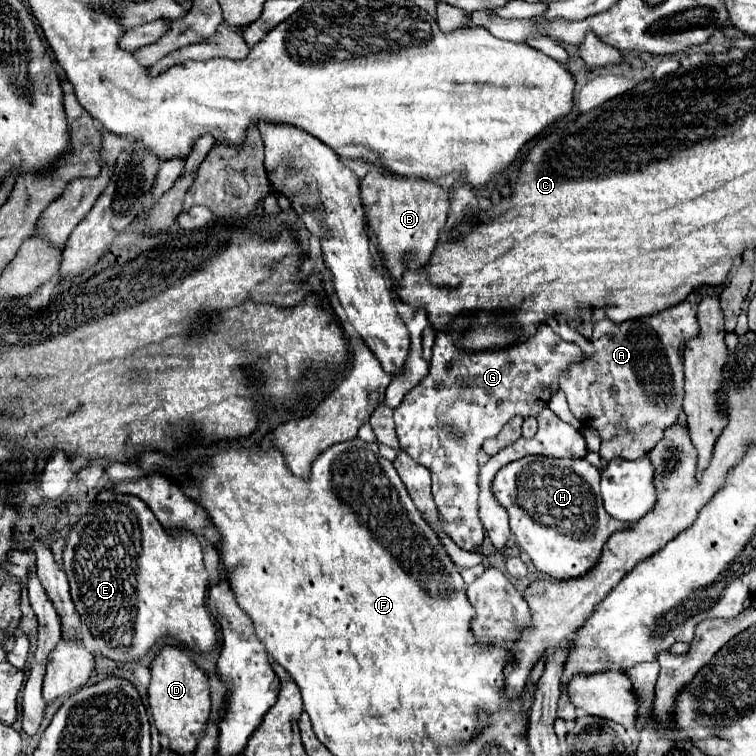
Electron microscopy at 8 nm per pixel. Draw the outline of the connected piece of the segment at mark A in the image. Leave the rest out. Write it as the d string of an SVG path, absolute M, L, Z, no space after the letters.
M688 301L674 305L672 309L664 309L652 317L642 317L634 321L624 321L614 325L610 319L600 317L604 315L600 309L594 309L594 335L592 343L596 347L594 357L584 359L584 363L570 367L560 375L560 389L566 393L570 411L582 425L596 429L602 437L600 457L604 461L620 459L638 459L652 451L652 447L662 439L664 431L678 423L682 413L682 399L684 399L684 373L682 373L682 349L684 343L698 335L698 321L696 311Z

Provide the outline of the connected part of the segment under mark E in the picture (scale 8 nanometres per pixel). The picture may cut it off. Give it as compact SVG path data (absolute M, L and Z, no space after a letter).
M120 495L116 501L112 503L94 503L88 513L78 521L78 525L72 527L72 531L66 537L66 547L64 547L64 571L68 575L70 581L70 595L72 601L76 605L76 611L82 615L84 625L90 629L90 633L94 635L98 649L104 657L114 659L114 661L122 661L122 663L132 663L138 661L142 657L146 657L150 653L152 647L162 645L166 637L172 637L176 641L176 645L186 645L190 649L200 649L202 653L212 651L218 645L218 635L216 635L216 627L214 621L210 617L210 613L206 611L206 585L208 585L208 573L204 569L204 561L202 561L202 545L200 541L188 533L188 531L176 531L176 533L166 533L164 527L158 523L158 519L154 517L154 513L150 511L150 507L146 507L144 501L138 501L132 495Z

